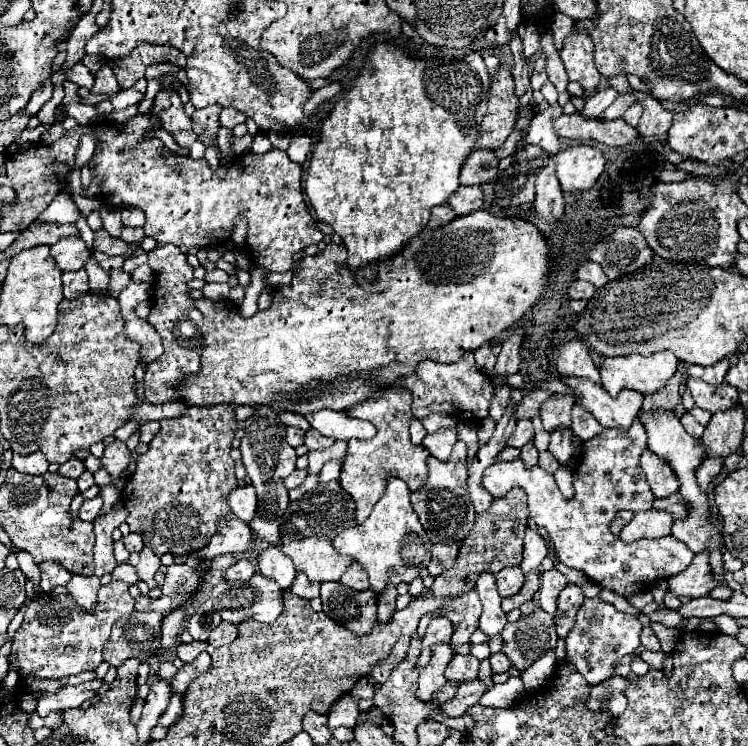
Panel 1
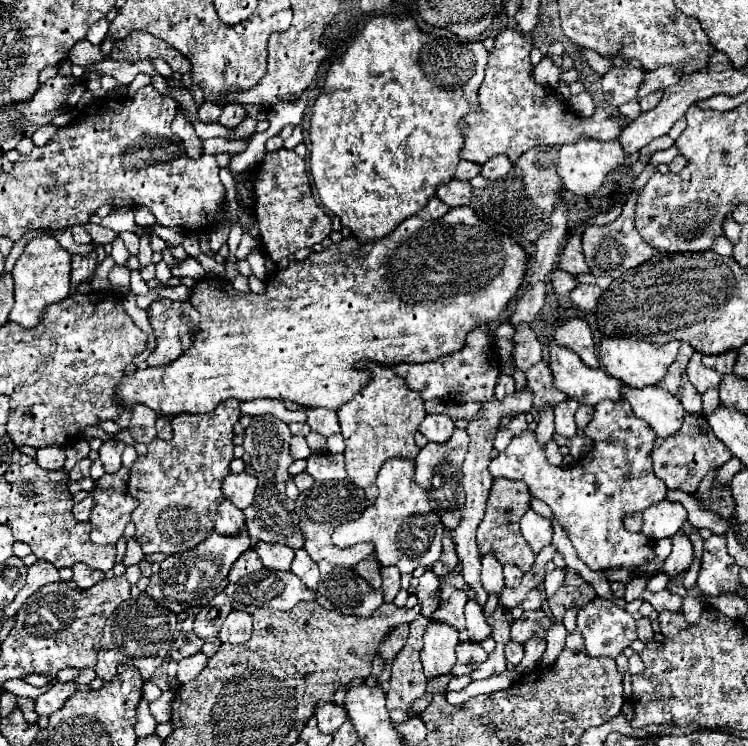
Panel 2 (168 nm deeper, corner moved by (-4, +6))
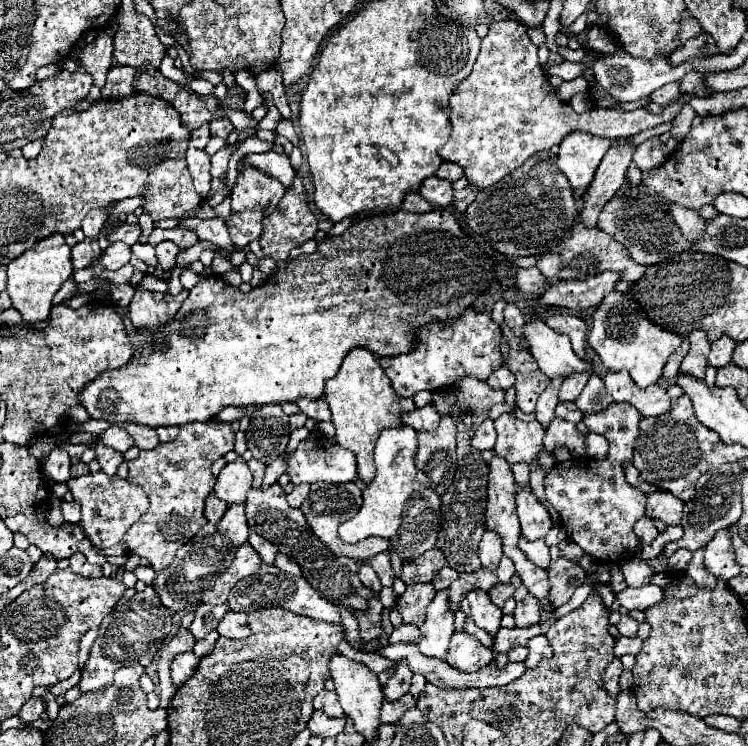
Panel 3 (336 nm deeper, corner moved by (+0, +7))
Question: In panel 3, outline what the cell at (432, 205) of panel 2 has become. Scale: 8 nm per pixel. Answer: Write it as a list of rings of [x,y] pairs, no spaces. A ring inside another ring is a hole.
[[[412,193],[412,195],[406,195],[406,199],[404,199],[404,203],[402,203],[400,209],[410,211],[410,213],[428,213],[434,207],[420,193]]]

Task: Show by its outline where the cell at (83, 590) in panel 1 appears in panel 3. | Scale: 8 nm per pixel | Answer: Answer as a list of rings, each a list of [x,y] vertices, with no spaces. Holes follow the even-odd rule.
[[[76,553],[70,557],[70,569],[82,577],[102,577],[102,569],[96,565],[90,565],[82,553]]]

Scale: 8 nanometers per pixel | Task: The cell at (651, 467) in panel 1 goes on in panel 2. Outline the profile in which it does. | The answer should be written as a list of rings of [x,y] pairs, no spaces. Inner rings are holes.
[[[686,414],[680,432],[654,440],[650,458],[652,458],[654,474],[660,480],[664,480],[664,484],[670,490],[682,490],[692,494],[698,488],[700,480],[706,476],[706,472],[726,464],[732,458],[732,452],[728,452],[728,448],[712,434],[702,414]]]

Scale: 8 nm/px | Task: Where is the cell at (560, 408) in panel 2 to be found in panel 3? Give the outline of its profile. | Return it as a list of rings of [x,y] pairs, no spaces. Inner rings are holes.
[[[570,375],[568,379],[564,379],[558,393],[558,401],[574,401],[582,393],[588,377],[590,375]]]

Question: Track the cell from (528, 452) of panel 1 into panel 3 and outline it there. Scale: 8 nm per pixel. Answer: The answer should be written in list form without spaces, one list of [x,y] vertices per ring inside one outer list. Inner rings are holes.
[[[552,379],[548,389],[540,395],[536,403],[536,421],[546,429],[550,421],[554,419],[554,407],[558,405],[558,389],[562,385],[562,379]]]

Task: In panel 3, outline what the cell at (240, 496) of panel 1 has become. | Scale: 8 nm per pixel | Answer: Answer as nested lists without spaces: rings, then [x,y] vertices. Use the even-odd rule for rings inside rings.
[[[238,457],[234,463],[228,463],[216,477],[214,493],[226,503],[244,503],[246,493],[252,487],[252,473],[248,465]]]

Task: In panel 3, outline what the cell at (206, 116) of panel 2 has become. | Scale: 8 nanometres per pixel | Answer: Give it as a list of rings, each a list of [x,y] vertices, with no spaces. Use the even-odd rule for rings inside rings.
[[[204,123],[204,125],[198,127],[198,129],[194,129],[194,131],[190,133],[190,137],[192,137],[192,143],[196,143],[196,147],[204,149],[206,143],[210,141],[210,127],[208,127],[208,123]]]

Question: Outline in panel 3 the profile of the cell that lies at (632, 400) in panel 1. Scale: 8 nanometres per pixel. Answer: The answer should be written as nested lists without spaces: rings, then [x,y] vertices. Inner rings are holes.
[[[544,321],[526,323],[524,337],[532,357],[538,361],[538,367],[546,377],[566,379],[572,373],[592,373],[592,365],[572,351],[568,337],[548,329]]]

